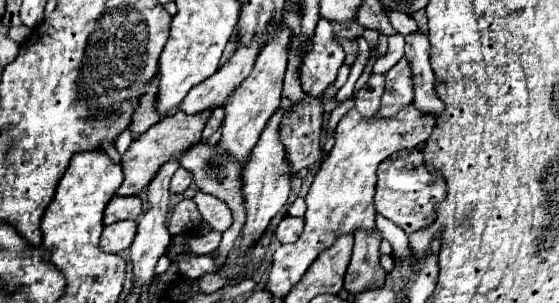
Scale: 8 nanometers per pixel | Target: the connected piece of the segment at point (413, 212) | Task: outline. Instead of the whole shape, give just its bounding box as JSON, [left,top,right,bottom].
[375,146,445,234]

